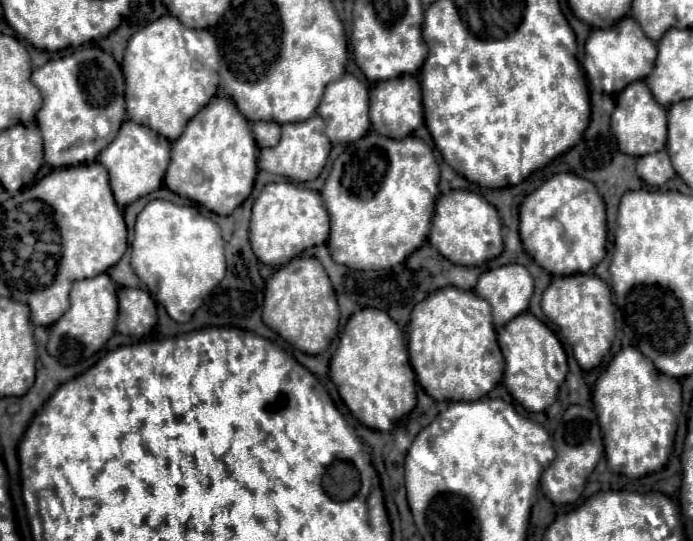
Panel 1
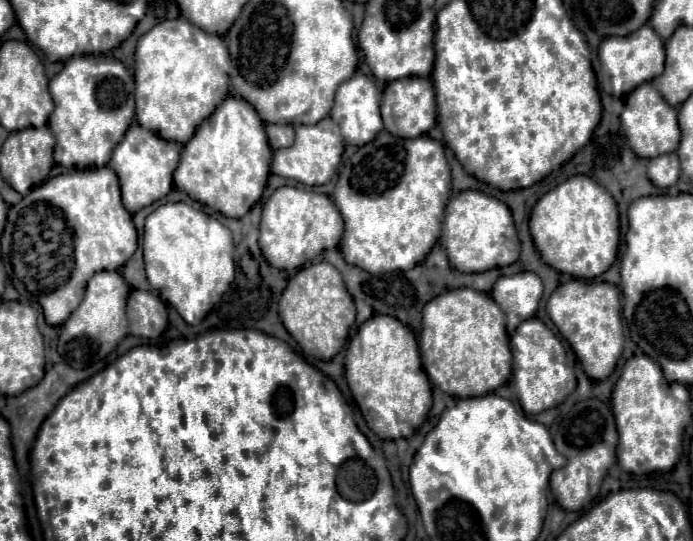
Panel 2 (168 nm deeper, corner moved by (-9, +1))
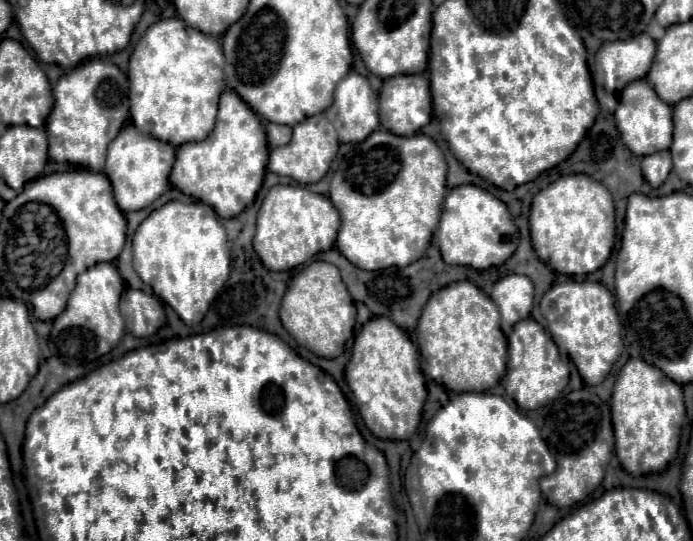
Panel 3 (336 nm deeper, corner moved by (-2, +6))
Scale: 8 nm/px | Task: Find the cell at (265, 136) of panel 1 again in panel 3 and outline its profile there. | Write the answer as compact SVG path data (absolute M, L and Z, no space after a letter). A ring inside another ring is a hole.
M267 124L267 142L269 146L285 146L291 140L291 126L281 124Z

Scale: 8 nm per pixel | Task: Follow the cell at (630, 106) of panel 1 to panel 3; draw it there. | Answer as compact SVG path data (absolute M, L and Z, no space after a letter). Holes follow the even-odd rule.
M647 80L631 82L621 94L619 108L615 110L615 124L623 138L623 144L635 154L635 156L647 156L655 154L659 150L667 150L671 146L671 134L673 134L673 122L671 122L671 106L665 104L653 90L653 86Z

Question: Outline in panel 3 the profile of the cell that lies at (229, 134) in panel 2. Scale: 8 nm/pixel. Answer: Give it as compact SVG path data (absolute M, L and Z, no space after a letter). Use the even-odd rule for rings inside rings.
M225 90L219 100L219 114L217 114L217 124L213 132L203 140L203 142L189 142L177 148L177 160L171 170L171 184L179 188L183 194L201 200L203 204L209 204L221 218L233 218L241 214L249 204L253 204L265 176L267 168L267 138L265 138L265 128L259 120L259 116L251 110L249 104L245 104L239 94L233 90Z

